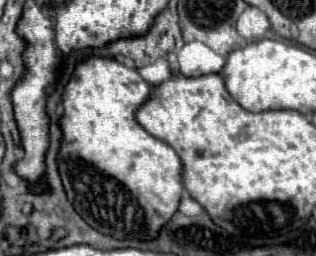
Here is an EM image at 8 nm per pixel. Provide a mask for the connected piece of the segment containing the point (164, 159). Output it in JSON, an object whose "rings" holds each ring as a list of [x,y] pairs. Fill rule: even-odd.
{"rings":[[[90,57],[76,67],[62,99],[64,115],[60,119],[60,127],[64,137],[58,153],[58,167],[66,195],[76,213],[90,227],[114,239],[156,239],[158,231],[178,211],[184,191],[182,161],[178,153],[164,141],[152,137],[136,121],[136,111],[142,103],[148,101],[150,93],[152,87],[138,75],[136,69],[130,69],[116,59]]]}

